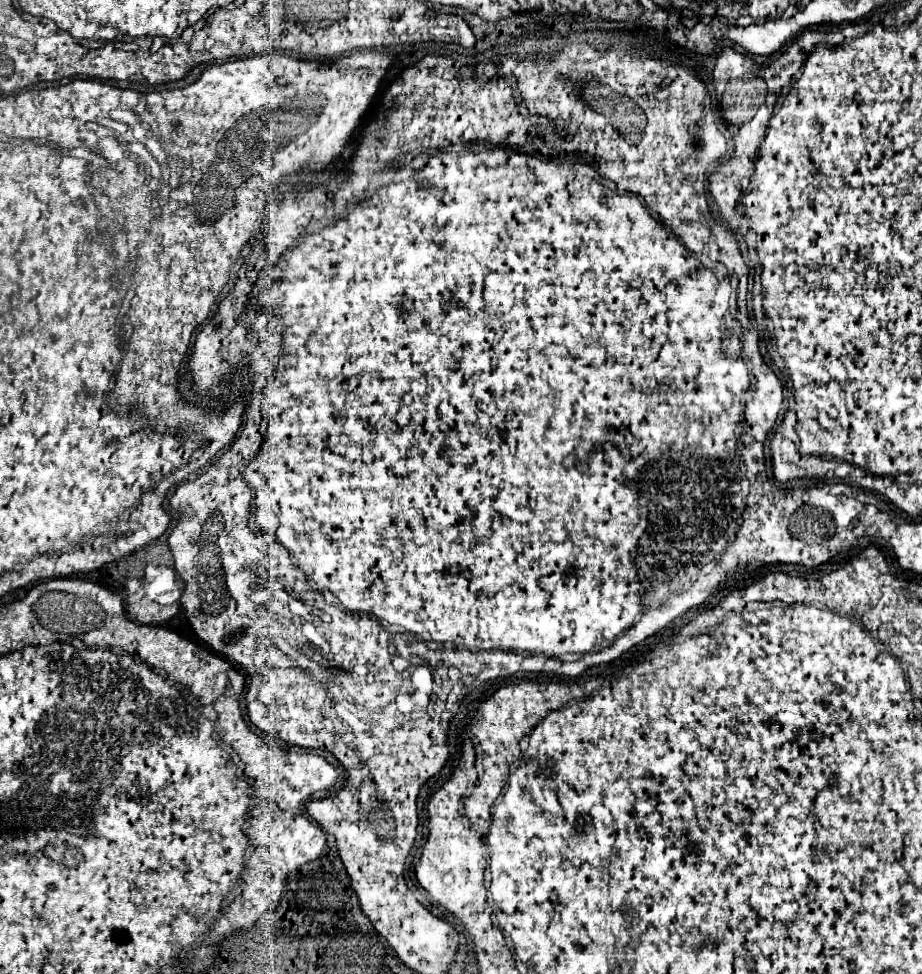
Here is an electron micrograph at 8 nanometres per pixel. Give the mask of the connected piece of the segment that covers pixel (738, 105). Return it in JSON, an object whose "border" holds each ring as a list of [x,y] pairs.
{"border":[[[738,77],[728,81],[720,99],[722,117],[728,125],[748,123],[766,99],[766,81],[760,77]]]}

